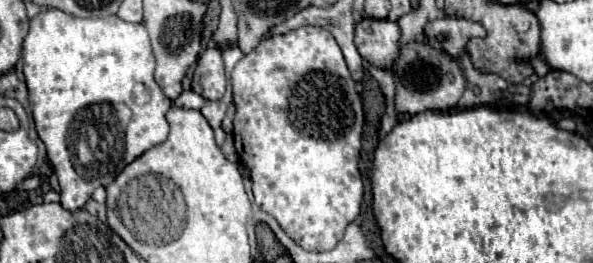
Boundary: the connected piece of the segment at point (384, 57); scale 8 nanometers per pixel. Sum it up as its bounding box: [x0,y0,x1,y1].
[355,18,399,68]

